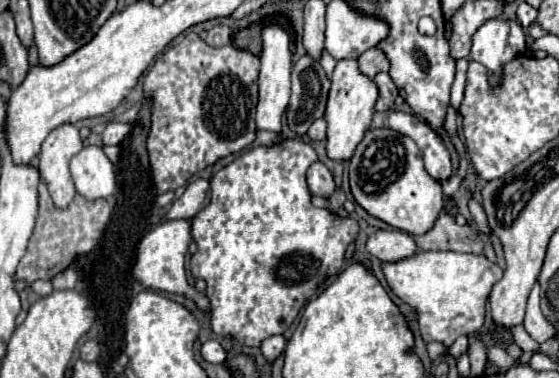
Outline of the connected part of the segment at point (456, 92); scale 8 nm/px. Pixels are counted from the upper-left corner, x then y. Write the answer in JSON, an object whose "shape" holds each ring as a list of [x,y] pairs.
{"shape":[[[459,59],[457,61],[457,75],[455,75],[455,83],[451,89],[451,105],[455,111],[459,111],[459,105],[463,101],[463,91],[465,91],[465,81],[467,81],[467,59]]]}

